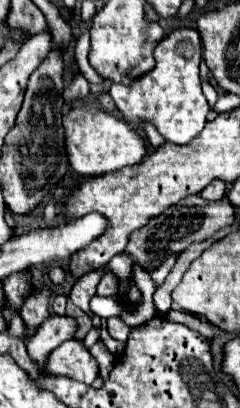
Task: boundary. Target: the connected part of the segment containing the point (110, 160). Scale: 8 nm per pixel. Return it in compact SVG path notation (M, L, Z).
M79 106L71 108L65 114L65 150L69 156L69 164L75 172L83 176L101 176L109 172L117 172L125 166L139 164L145 156L145 142L143 138L127 126L117 116L97 110L93 106Z

